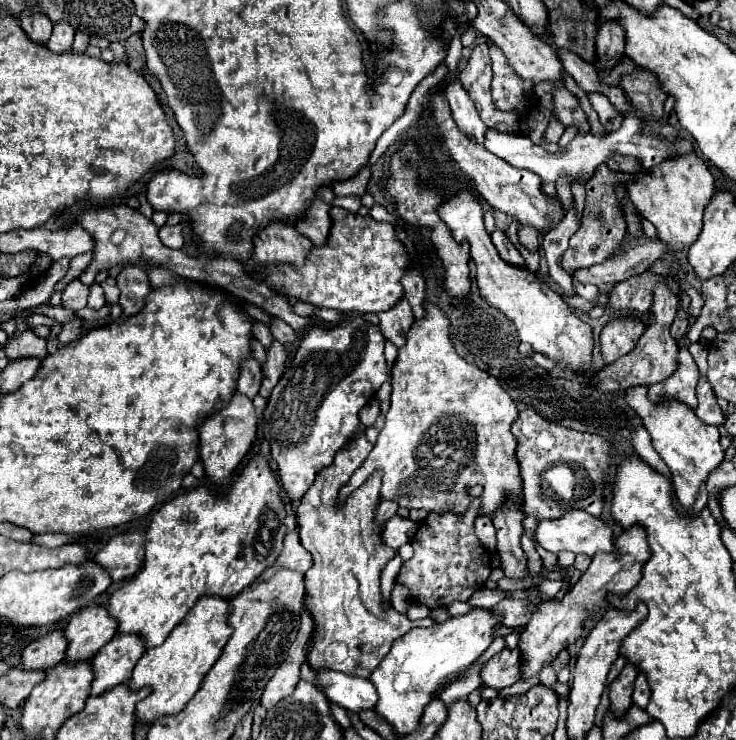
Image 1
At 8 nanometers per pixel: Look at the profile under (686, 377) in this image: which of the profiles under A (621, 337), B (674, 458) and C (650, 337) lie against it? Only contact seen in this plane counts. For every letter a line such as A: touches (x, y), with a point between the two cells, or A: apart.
A: apart
B: touches (667, 402)
C: touches (672, 373)

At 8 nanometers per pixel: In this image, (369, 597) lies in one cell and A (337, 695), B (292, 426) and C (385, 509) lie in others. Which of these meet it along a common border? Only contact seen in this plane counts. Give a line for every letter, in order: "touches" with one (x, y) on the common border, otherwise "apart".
A: touches (342, 672)
B: touches (331, 463)
C: touches (373, 514)

